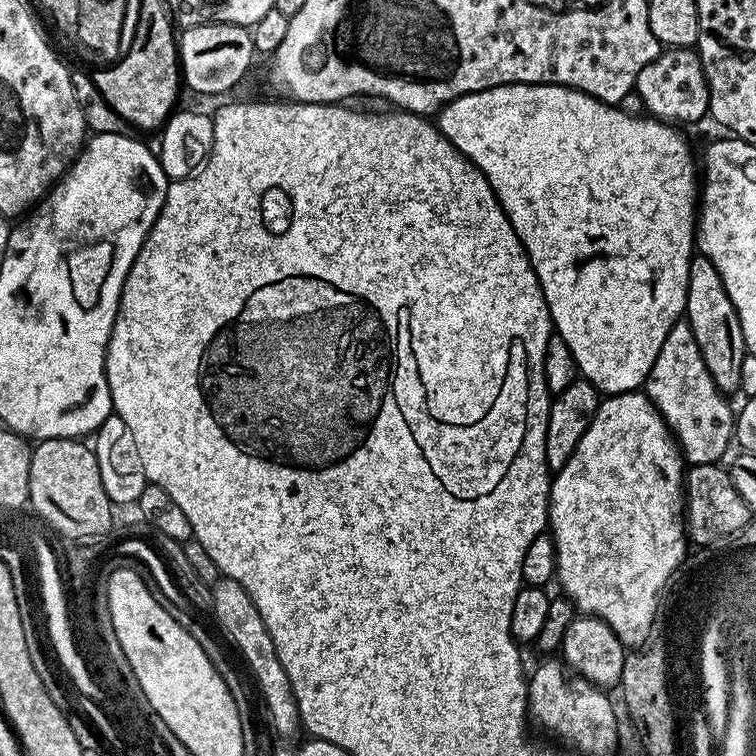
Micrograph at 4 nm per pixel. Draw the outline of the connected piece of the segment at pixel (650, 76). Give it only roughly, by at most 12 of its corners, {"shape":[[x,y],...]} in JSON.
{"shape":[[692,48],[661,51],[634,90],[649,117],[685,126],[708,116]]}

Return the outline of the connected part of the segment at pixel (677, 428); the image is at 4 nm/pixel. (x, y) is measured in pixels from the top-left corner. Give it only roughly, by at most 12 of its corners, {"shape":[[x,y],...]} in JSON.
{"shape":[[687,322],[666,334],[646,395],[689,465],[723,461],[734,408]]}

